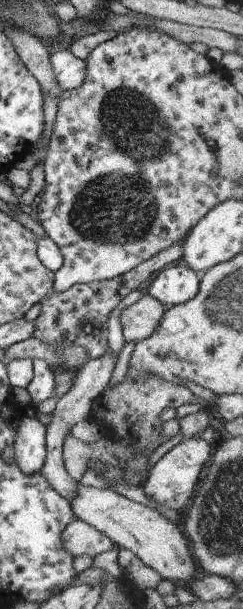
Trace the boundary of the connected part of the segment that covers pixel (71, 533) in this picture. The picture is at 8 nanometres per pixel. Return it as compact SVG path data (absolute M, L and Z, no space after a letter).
M77 518L70 520L69 525L65 527L61 541L73 557L80 555L96 557L101 553L112 551L114 547L114 543L106 535Z

